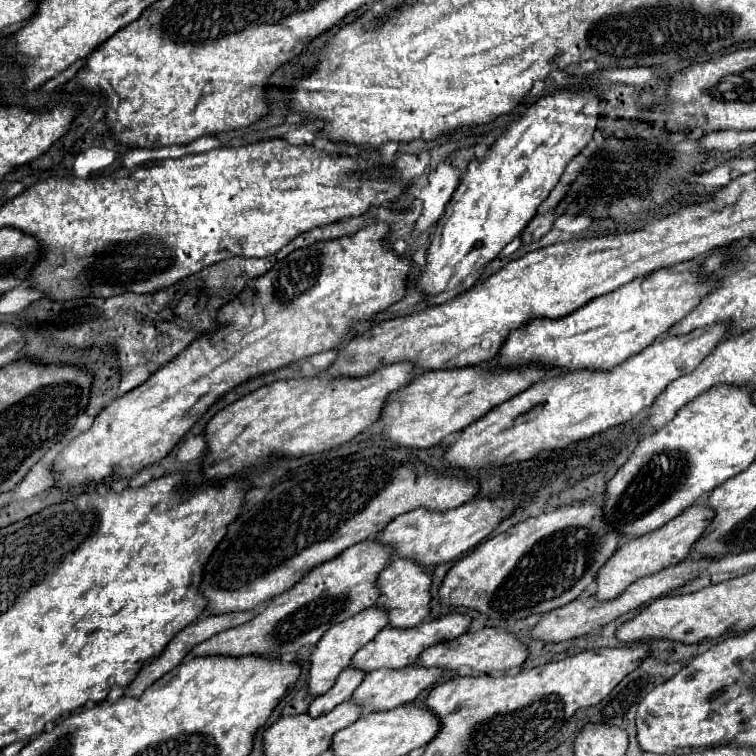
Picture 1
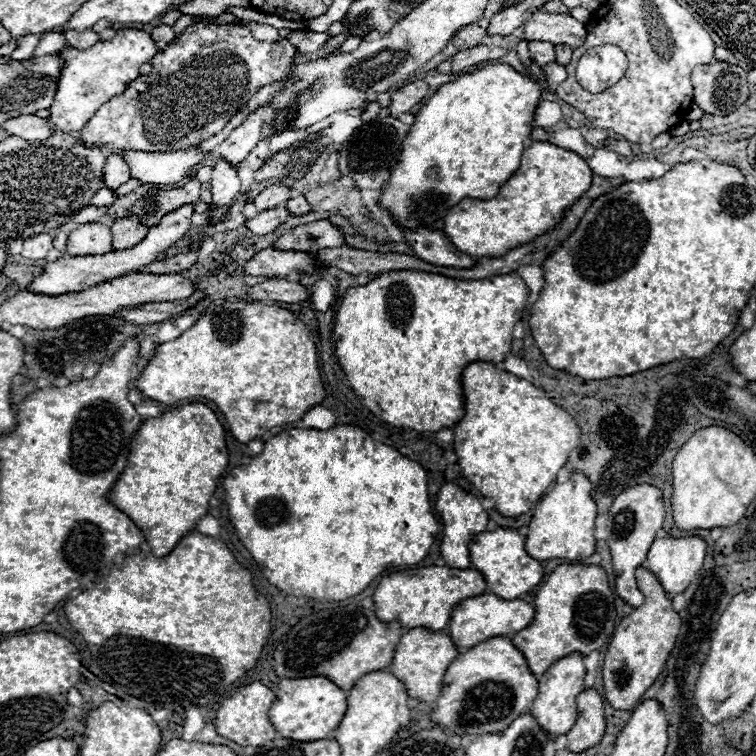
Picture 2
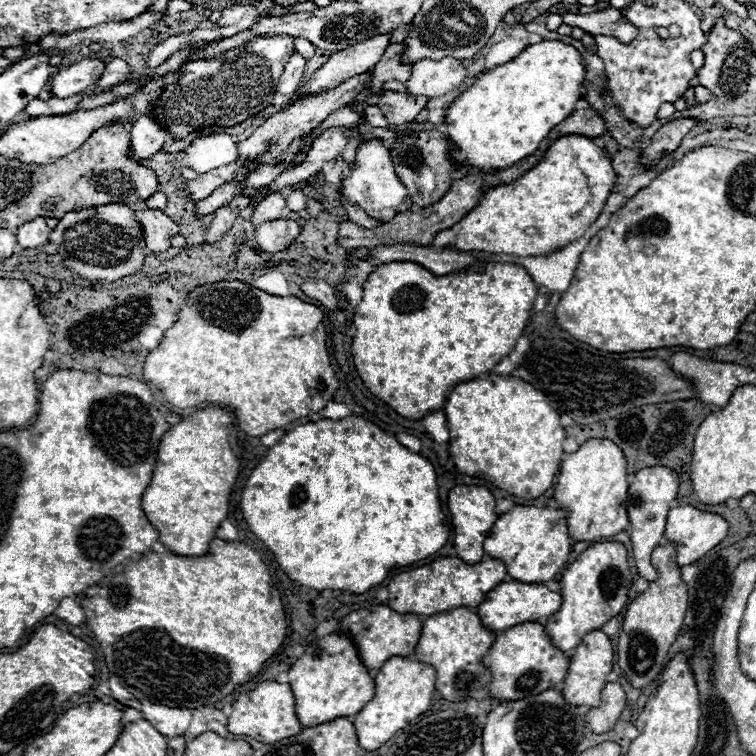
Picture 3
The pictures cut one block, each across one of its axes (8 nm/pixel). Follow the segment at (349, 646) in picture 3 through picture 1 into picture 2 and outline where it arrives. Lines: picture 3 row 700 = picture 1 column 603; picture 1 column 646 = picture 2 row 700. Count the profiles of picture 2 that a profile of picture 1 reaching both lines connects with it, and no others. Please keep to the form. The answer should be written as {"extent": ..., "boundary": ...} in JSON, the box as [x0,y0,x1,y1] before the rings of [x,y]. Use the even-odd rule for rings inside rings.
{"extent":[270,676,346,742],"boundary":[[[322,676],[282,680],[276,688],[276,700],[270,706],[270,722],[282,738],[292,738],[298,742],[316,742],[332,736],[334,728],[340,724],[346,712],[346,694],[338,690],[334,682]]]}

